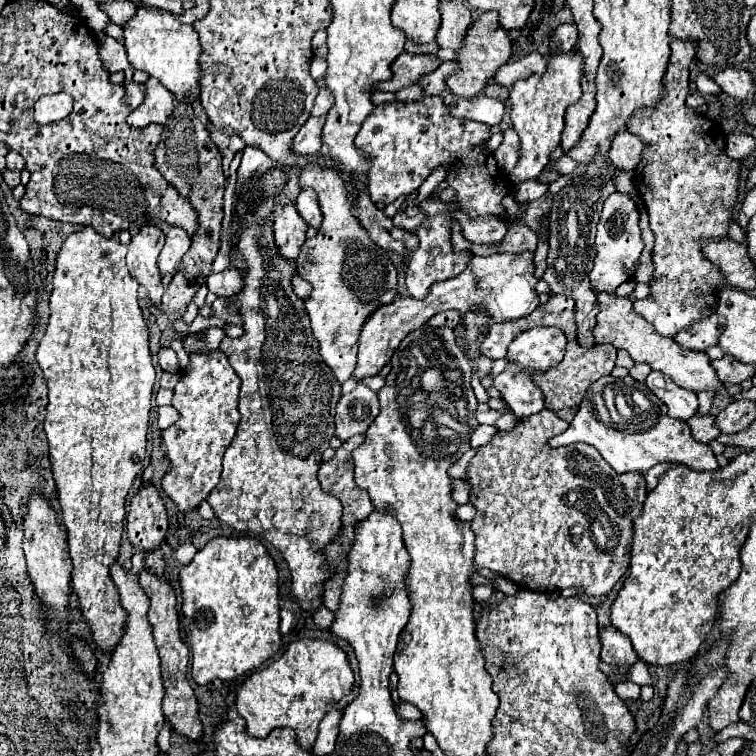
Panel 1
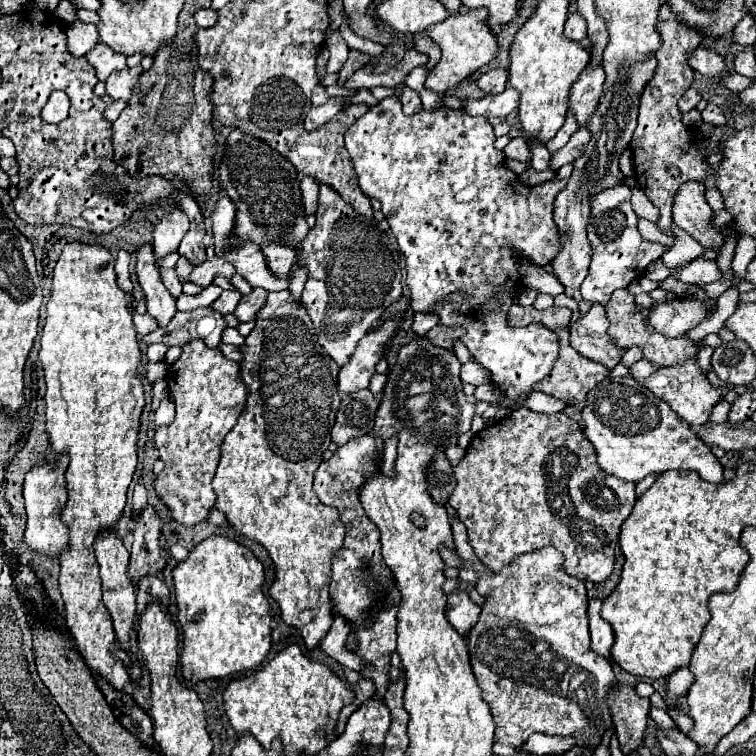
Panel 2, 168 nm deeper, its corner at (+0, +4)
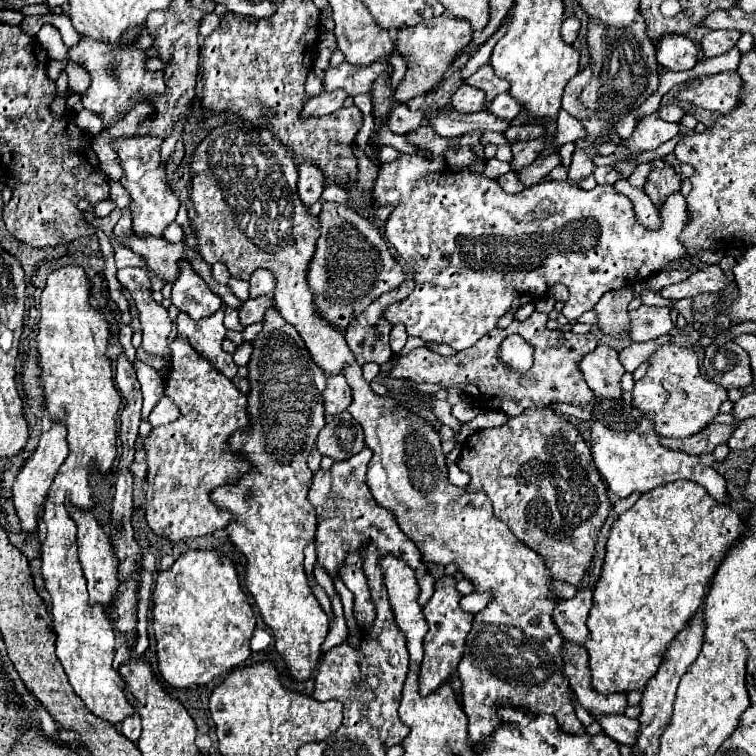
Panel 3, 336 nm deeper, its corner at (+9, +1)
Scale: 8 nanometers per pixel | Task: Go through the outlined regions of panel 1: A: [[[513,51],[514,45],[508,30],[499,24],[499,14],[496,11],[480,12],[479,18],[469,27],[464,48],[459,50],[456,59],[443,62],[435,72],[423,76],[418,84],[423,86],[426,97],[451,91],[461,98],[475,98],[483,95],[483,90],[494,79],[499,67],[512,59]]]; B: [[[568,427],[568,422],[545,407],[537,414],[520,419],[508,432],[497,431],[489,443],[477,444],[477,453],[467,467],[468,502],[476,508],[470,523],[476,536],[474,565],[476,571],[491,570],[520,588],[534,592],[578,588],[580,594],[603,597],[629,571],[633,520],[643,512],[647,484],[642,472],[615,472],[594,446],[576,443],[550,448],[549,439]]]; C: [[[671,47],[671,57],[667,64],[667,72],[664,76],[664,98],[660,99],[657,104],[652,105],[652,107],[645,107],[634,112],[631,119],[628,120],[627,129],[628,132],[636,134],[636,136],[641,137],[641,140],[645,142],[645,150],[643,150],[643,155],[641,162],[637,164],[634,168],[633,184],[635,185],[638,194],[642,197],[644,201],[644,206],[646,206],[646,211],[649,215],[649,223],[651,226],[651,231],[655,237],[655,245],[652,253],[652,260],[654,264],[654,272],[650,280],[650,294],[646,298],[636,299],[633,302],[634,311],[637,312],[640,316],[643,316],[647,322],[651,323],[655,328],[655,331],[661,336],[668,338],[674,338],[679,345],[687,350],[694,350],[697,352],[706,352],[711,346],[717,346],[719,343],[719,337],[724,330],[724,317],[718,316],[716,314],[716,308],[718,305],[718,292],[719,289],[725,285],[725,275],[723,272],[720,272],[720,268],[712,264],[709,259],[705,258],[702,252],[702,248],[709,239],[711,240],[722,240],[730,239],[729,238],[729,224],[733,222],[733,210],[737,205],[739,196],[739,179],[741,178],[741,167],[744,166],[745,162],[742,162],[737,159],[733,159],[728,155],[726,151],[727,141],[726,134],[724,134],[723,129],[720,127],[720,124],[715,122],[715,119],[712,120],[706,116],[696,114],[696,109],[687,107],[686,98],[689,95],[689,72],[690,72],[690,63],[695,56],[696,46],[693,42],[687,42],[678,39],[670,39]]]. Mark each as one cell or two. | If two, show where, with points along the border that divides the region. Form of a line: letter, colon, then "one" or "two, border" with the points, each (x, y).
A: two, border (456, 58), (459, 68), (446, 81), (448, 90)
B: one
C: two, border (715, 313), (712, 312), (704, 319), (700, 319), (683, 328), (673, 337)

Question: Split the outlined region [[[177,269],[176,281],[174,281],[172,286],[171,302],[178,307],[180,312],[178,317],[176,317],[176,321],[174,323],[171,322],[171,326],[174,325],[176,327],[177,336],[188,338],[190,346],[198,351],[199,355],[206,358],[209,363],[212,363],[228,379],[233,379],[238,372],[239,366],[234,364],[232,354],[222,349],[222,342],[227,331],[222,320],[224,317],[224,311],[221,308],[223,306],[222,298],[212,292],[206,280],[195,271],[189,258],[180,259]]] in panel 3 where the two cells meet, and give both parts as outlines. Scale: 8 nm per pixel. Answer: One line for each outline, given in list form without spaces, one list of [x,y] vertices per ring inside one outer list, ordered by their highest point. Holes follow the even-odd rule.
[[[189,258],[178,261],[178,273],[172,286],[171,302],[194,320],[213,315],[223,306],[223,300],[212,292],[206,280],[195,271]]]
[[[222,308],[215,311],[213,315],[197,320],[188,313],[180,311],[176,321],[171,322],[171,326],[176,327],[177,336],[188,338],[190,346],[198,351],[199,355],[206,358],[228,379],[233,379],[239,366],[234,364],[232,354],[222,349],[227,331],[224,328],[223,317]]]

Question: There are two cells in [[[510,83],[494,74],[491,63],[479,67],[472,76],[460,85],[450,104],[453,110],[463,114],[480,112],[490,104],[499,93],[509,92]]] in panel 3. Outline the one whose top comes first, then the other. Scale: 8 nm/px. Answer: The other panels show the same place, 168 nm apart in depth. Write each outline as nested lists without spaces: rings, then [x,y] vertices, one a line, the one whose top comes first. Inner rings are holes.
[[[486,63],[486,65],[479,67],[472,76],[467,77],[464,82],[467,85],[473,85],[473,87],[478,87],[486,92],[486,102],[484,106],[488,106],[490,101],[496,97],[499,93],[509,92],[510,83],[506,82],[506,79],[498,78],[494,74],[494,68],[492,68],[491,63]]]
[[[466,82],[460,85],[460,88],[454,92],[450,99],[453,110],[463,114],[485,110],[484,102],[486,102],[486,92],[478,87],[473,87],[473,85],[467,85]]]

